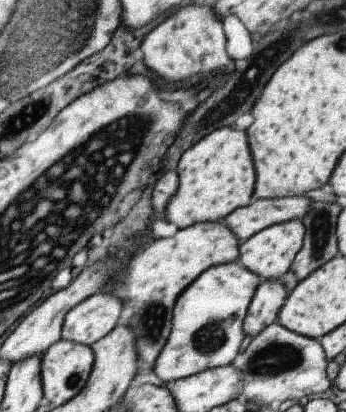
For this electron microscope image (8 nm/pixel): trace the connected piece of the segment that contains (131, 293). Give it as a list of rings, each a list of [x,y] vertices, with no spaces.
[[[221,221],[194,223],[172,237],[143,242],[129,256],[121,274],[107,285],[121,300],[118,325],[128,325],[135,336],[137,360],[153,364],[171,329],[172,309],[178,295],[208,267],[231,263],[239,256],[239,240]]]

